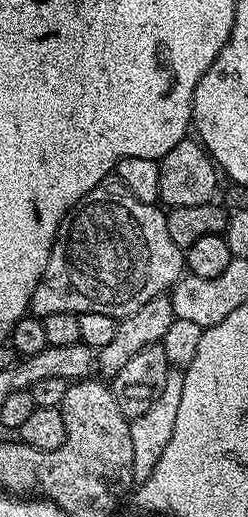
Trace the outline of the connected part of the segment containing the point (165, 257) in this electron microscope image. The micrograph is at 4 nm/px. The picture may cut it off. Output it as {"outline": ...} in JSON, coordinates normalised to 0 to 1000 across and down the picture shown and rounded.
{"outline":[[[423,346],[403,350],[395,362],[379,362],[363,368],[355,375],[258,418],[258,426],[242,429],[242,445],[226,451],[226,460],[202,485],[202,501],[185,509],[185,524],[169,532],[169,540],[153,547],[153,555],[129,573],[125,603],[165,617],[206,605],[302,605],[319,609],[359,605],[363,602],[395,602],[411,609],[444,609],[472,617],[496,617],[524,611],[540,602],[556,602],[556,594],[605,586],[605,578],[673,569],[694,553],[726,542],[750,520],[742,511],[746,484],[726,482],[718,470],[702,470],[702,462],[685,462],[685,447],[669,441],[673,422],[673,410],[665,410],[657,402],[633,400],[629,397],[593,397],[556,385],[540,385],[532,371],[476,346]]]}

